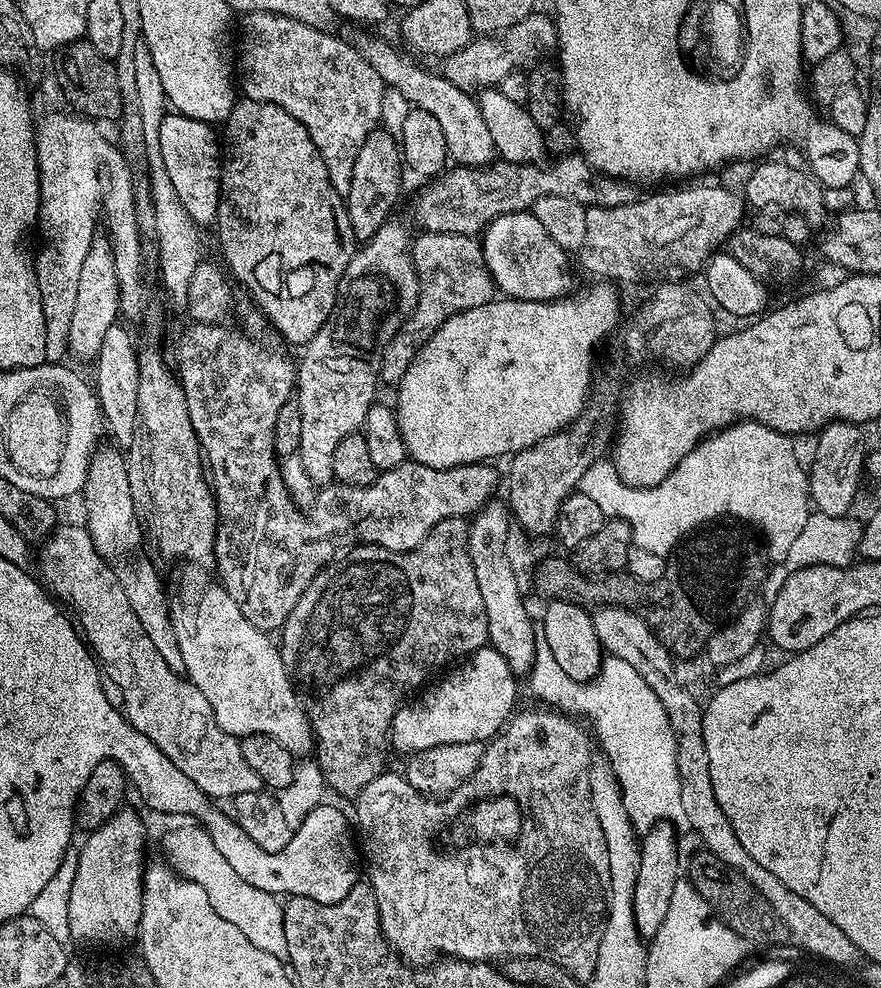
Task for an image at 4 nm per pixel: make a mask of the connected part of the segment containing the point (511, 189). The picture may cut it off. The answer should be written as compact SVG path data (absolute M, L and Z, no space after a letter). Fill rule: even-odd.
M573 154L573 156L564 156L561 160L556 160L553 164L535 163L535 164L510 164L507 162L493 162L487 166L481 166L479 168L470 168L467 166L456 166L451 170L445 171L443 174L437 175L435 179L428 184L416 197L412 200L412 220L411 223L417 224L417 229L426 232L441 232L442 234L462 234L463 236L475 236L479 237L483 233L484 229L488 227L490 222L494 222L494 218L498 218L502 214L514 214L515 212L527 212L531 209L534 202L538 202L540 196L561 196L562 198L574 198L574 202L584 205L585 208L613 208L614 206L622 206L623 204L631 204L634 199L634 193L632 193L633 185L627 180L620 179L619 176L606 176L602 172L598 172L594 166L590 166L588 161L579 154Z

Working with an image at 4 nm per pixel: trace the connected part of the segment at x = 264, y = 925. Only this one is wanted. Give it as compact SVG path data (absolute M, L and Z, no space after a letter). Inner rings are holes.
M184 822L181 828L172 828L164 836L163 859L179 876L190 882L198 882L202 890L206 890L206 898L210 898L210 906L226 922L232 922L246 934L246 938L258 946L258 950L266 950L266 954L274 954L274 958L287 961L286 928L284 926L284 910L281 901L266 890L258 890L258 886L250 886L250 882L242 882L230 862L214 850L214 842L210 842L210 834L195 822Z

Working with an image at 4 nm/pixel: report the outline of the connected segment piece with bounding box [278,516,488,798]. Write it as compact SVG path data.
M462 516L446 518L430 530L430 534L416 548L409 552L395 552L389 548L383 548L377 544L361 544L355 548L347 549L339 558L327 564L310 582L310 586L298 598L298 606L290 610L288 621L284 623L278 636L280 657L284 663L284 669L292 677L292 683L303 697L302 703L305 712L308 713L308 721L312 727L314 737L314 759L324 771L324 783L332 788L340 796L354 798L374 778L385 771L384 755L390 752L390 733L392 719L396 709L405 703L407 692L415 693L425 683L431 672L439 673L443 664L451 665L461 658L467 658L479 648L488 644L488 627L486 626L486 606L482 602L482 594L478 591L478 578L474 578L474 566L470 566L470 554L468 553L468 526L469 521Z

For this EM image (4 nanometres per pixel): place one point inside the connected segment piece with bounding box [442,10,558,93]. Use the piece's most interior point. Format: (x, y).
(486, 61)

